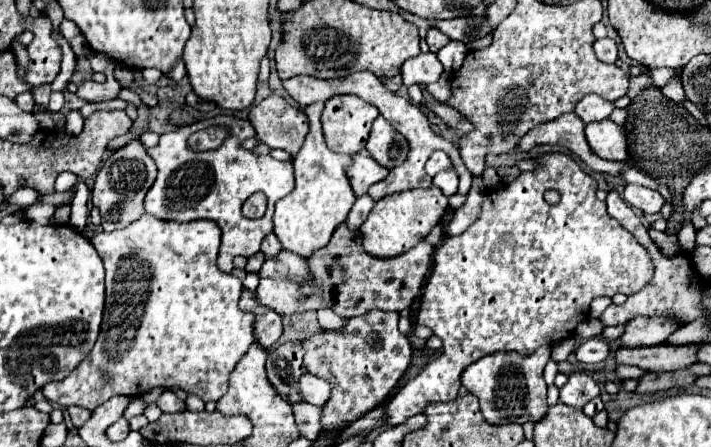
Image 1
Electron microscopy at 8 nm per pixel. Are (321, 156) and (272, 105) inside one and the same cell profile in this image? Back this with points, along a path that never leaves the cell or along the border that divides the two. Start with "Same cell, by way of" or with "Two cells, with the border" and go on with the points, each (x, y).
Two cells, with the border (292, 157), (295, 154), (297, 154), (297, 152), (299, 152), (299, 150), (303, 147), (305, 138), (309, 133), (310, 124), (305, 109)

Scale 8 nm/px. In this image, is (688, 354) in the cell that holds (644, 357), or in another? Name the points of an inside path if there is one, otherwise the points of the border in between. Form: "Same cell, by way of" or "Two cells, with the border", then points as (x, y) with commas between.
Same cell, by way of (664, 360)

